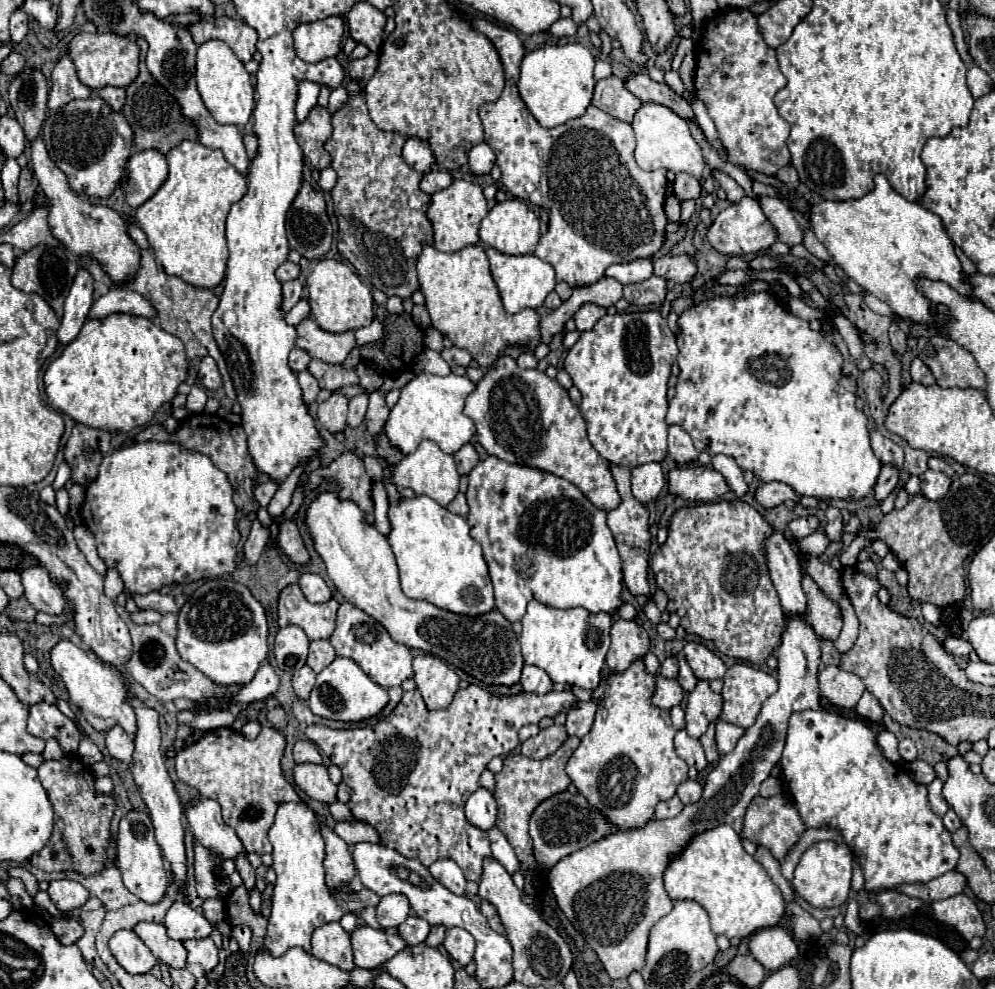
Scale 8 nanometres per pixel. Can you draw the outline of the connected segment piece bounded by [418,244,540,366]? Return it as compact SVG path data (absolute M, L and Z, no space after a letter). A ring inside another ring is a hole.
M424 244L422 254L418 256L418 282L426 298L432 326L448 336L454 346L466 348L480 366L492 366L508 346L536 348L540 344L538 312L526 308L518 314L508 314L504 310L490 274L486 250L480 244L466 246L452 254Z

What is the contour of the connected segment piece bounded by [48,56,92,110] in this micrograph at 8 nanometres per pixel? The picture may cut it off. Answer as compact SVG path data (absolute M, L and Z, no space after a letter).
M62 56L52 70L52 88L50 88L50 98L48 98L48 108L58 110L60 106L68 104L70 100L78 98L90 98L90 88L86 88L74 68L74 62L70 56Z

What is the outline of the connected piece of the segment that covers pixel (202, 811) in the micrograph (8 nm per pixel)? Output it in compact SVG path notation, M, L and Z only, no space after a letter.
M190 798L186 802L186 818L194 832L194 838L202 846L232 860L244 850L236 832L224 824L220 816L220 804L216 800Z

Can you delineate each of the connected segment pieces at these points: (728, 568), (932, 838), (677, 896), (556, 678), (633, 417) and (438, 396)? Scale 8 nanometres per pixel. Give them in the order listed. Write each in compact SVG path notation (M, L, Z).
M722 500L698 504L694 508L678 510L670 522L668 540L652 556L650 568L656 584L668 594L668 612L680 616L680 626L694 636L714 640L718 650L730 658L764 664L766 658L778 648L784 630L784 614L778 594L772 586L766 568L764 540L772 528L768 522L742 500Z
M802 710L792 714L780 768L784 792L790 796L804 824L808 828L830 826L838 830L842 840L854 850L864 872L864 892L930 882L956 868L960 852L952 844L952 836L944 828L942 818L932 812L926 786L914 780L912 784L902 784L898 768L882 756L876 736L860 720L850 720L826 710Z
M718 826L712 830L706 830L698 834L682 852L680 858L676 858L666 874L664 874L664 886L670 894L672 900L696 900L698 904L704 906L704 910L710 916L712 922L712 932L714 934L724 934L728 938L748 938L754 932L762 928L772 928L780 922L784 914L784 898L780 888L770 880L768 872L758 864L742 846L740 836L734 832L730 826Z
M532 600L522 618L520 646L524 662L542 668L552 682L594 690L610 648L610 628L612 618L608 614L594 616L584 608L556 610Z
M656 310L648 312L636 312L636 314L606 314L598 320L598 324L590 332L582 332L578 342L570 348L564 370L572 376L574 386L582 394L580 412L586 422L586 432L596 448L596 452L606 458L608 462L636 468L646 462L662 462L666 456L666 390L668 390L668 378L670 368L676 362L678 346L676 336L668 328L668 322L660 316Z
M418 374L402 388L402 396L398 404L392 408L390 418L384 426L386 436L392 446L400 448L404 454L410 454L418 448L418 444L426 438L434 440L446 454L458 452L464 444L468 444L476 432L474 422L462 412L466 396L476 388L466 376L434 376L434 374Z

